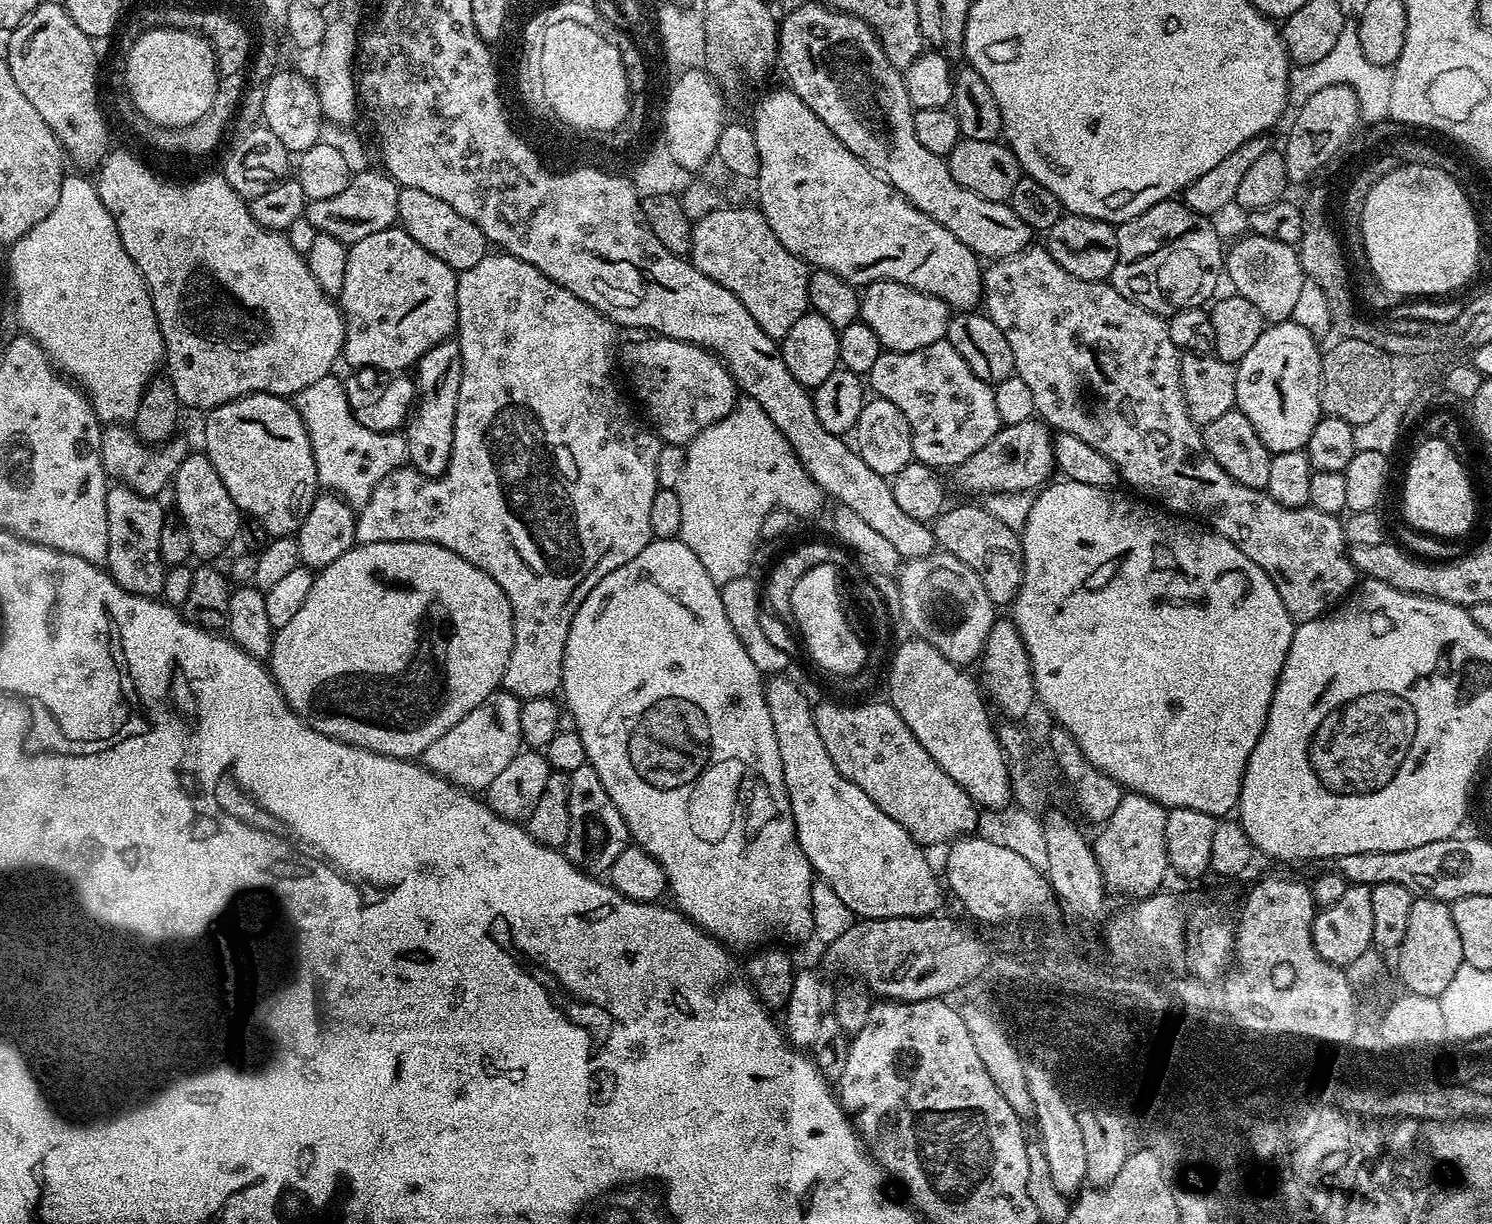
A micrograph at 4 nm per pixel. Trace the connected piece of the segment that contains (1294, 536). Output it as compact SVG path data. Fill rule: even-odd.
M1029 246L1016 256L1007 256L1005 260L993 260L983 269L982 308L986 315L992 319L994 326L998 326L998 330L1002 330L1002 334L1006 334L1006 342L1010 342L1010 350L1014 350L1015 375L1020 376L1022 382L1026 382L1026 386L1030 386L1030 391L1034 394L1034 406L1039 419L1053 429L1074 434L1078 438L1082 438L1082 442L1090 442L1090 446L1094 446L1094 450L1106 454L1106 458L1110 458L1110 462L1114 462L1114 466L1120 473L1121 481L1125 485L1128 483L1130 487L1137 488L1141 492L1137 492L1141 497L1152 502L1159 502L1173 514L1199 518L1213 532L1225 536L1230 542L1234 542L1234 546L1238 546L1238 550L1242 550L1242 554L1246 554L1246 558L1250 558L1250 562L1262 566L1262 570L1266 570L1272 577L1274 586L1282 598L1282 606L1286 606L1286 610L1291 614L1293 621L1313 620L1324 615L1333 606L1339 605L1353 591L1358 580L1358 571L1351 562L1349 545L1344 538L1343 523L1335 515L1324 513L1313 506L1283 508L1281 504L1274 502L1274 498L1268 495L1267 491L1242 486L1234 478L1230 478L1230 474L1226 474L1226 470L1222 470L1222 466L1218 466L1218 462L1214 462L1214 458L1206 450L1204 433L1192 421L1186 410L1186 402L1180 385L1180 357L1182 352L1181 349L1174 346L1174 342L1170 338L1168 320L1162 316L1155 316L1153 312L1138 306L1130 298L1118 294L1118 290L1112 287L1111 283L1086 282L1082 278L1074 278L1074 274L1066 274L1066 270L1062 270L1062 266L1058 266L1058 262L1054 262L1054 258L1048 253L1047 247L1036 247Z

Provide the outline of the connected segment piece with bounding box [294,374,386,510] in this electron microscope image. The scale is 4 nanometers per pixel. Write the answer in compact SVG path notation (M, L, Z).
M330 374L306 386L294 398L294 405L309 434L317 467L319 487L335 494L358 510L374 494L374 486L386 478L382 474L382 454L378 432L368 430L358 422L356 413L348 404L341 377Z

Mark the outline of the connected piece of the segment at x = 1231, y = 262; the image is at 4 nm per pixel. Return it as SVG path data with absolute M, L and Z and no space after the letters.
M1255 234L1239 237L1226 252L1226 280L1233 284L1235 295L1254 302L1265 321L1279 322L1292 319L1294 308L1306 289L1306 275L1297 256L1292 256L1286 242L1262 238Z

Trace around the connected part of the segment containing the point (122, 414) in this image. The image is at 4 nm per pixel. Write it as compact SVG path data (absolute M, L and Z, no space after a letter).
M65 175L62 182L62 194L58 194L58 206L54 206L54 210L50 210L50 214L46 214L46 218L42 218L42 222L38 222L22 239L16 241L12 246L16 249L13 263L15 264L16 284L20 284L24 324L28 325L28 328L40 338L43 343L43 351L53 365L61 373L71 377L83 389L88 401L92 403L92 408L96 411L96 417L100 421L105 425L132 422L139 408L139 403L142 402L144 389L148 387L153 376L157 375L159 368L156 367L159 364L161 367L162 361L165 359L164 339L160 333L158 318L154 314L154 306L152 305L146 282L142 278L134 258L130 258L130 254L126 254L126 246L122 246L122 238L118 236L118 226L114 222L110 210L106 210L102 198L98 198L95 183L89 177L87 180L84 176Z

